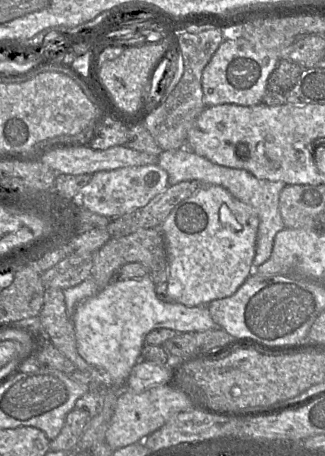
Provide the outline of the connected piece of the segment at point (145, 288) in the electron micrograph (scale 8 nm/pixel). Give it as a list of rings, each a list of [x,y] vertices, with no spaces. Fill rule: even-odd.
[[[149,275],[133,279],[114,278],[96,295],[79,303],[72,316],[80,356],[89,365],[104,370],[111,378],[111,385],[119,388],[120,391],[124,390],[124,384],[133,366],[141,359],[145,337],[151,330],[169,328],[177,333],[195,333],[217,326],[206,306],[189,307],[172,301],[162,301],[157,297],[155,288],[156,284]]]

